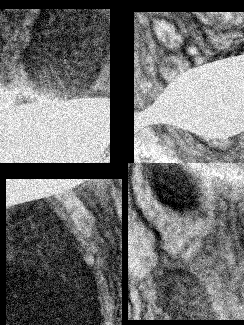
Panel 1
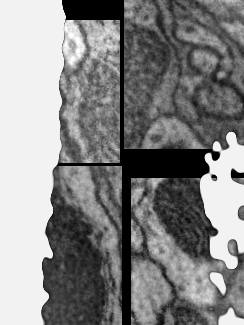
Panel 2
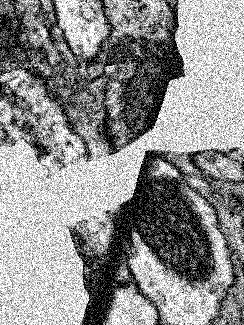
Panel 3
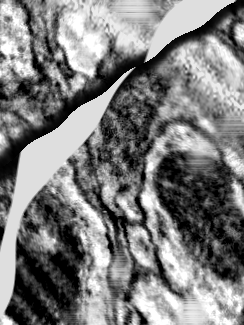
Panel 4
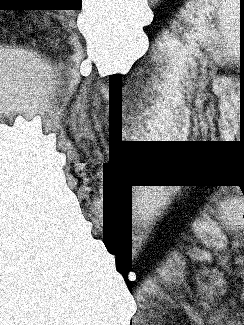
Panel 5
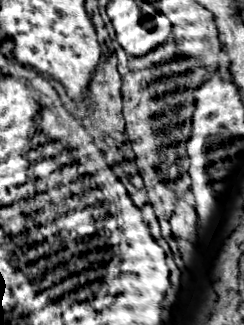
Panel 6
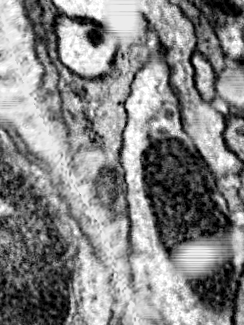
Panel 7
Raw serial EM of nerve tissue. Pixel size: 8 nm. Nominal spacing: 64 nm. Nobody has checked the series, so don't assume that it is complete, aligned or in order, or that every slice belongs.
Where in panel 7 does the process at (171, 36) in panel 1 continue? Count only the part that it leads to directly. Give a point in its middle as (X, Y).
(204, 74)

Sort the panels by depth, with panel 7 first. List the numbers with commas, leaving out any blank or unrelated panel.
7, 6, 5, 4, 3, 2, 1

